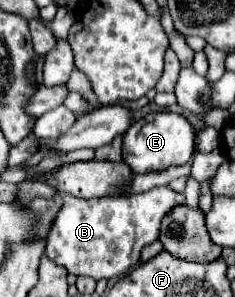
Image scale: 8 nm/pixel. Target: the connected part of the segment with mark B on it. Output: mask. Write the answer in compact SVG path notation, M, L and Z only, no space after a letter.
M167 185L137 195L103 199L77 199L73 195L65 195L63 207L49 231L45 255L55 263L65 265L73 275L87 275L95 281L121 277L139 261L141 249L159 239L163 217L179 205L185 205L185 195Z

